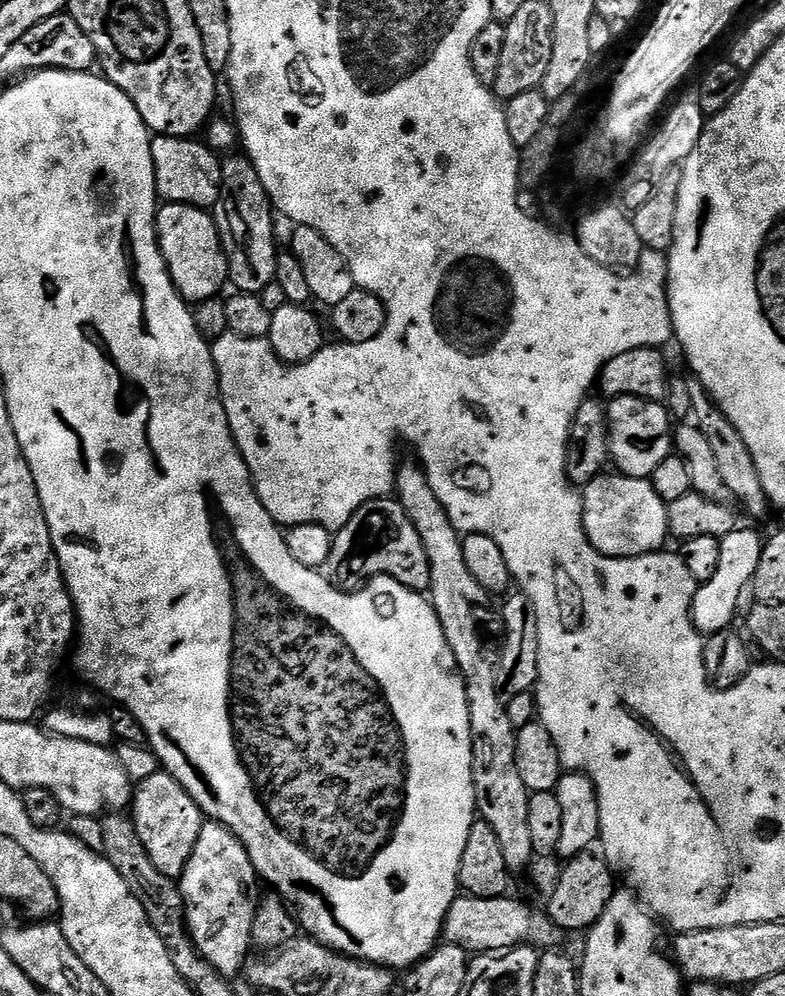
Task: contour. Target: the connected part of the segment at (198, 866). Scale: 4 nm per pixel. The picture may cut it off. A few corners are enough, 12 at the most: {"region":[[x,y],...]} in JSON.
{"region":[[205,819],[178,883],[188,933],[218,974],[254,948],[258,877]]}

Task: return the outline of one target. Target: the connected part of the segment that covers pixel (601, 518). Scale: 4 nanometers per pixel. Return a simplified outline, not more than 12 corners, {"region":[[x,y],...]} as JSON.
{"region":[[598,475],[584,529],[604,556],[661,551],[668,505],[651,479]]}

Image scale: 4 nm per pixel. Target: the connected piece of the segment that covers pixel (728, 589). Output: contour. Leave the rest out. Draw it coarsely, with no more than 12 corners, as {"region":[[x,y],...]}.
{"region":[[754,530],[720,542],[713,578],[692,599],[706,636],[725,631],[764,549]]}

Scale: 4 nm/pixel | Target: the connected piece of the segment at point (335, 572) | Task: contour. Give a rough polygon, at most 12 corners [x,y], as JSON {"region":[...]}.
{"region":[[392,498],[366,502],[333,535],[333,586],[389,576],[428,592],[418,530]]}

